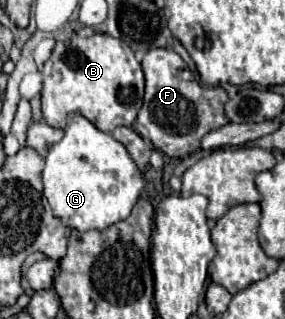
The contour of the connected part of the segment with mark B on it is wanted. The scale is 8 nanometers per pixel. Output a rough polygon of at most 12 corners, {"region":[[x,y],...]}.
{"region":[[106,33],[56,41],[42,67],[42,113],[130,127],[142,67]]}

